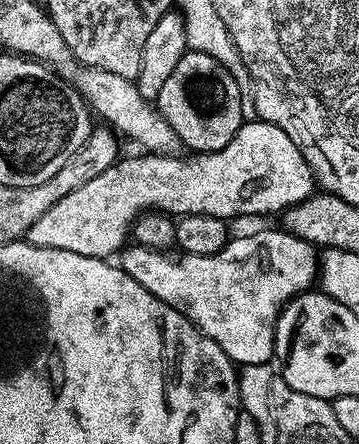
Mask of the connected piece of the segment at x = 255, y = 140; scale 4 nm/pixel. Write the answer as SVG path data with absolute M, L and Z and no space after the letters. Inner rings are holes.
M261 118L242 123L232 142L215 152L186 154L186 157L182 154L138 155L142 156L120 158L108 166L104 174L60 198L56 206L50 207L28 229L25 243L110 258L127 243L126 236L128 240L134 219L144 212L157 210L175 218L208 214L230 222L233 216L281 214L316 192L314 172L296 142L292 142L280 126Z

